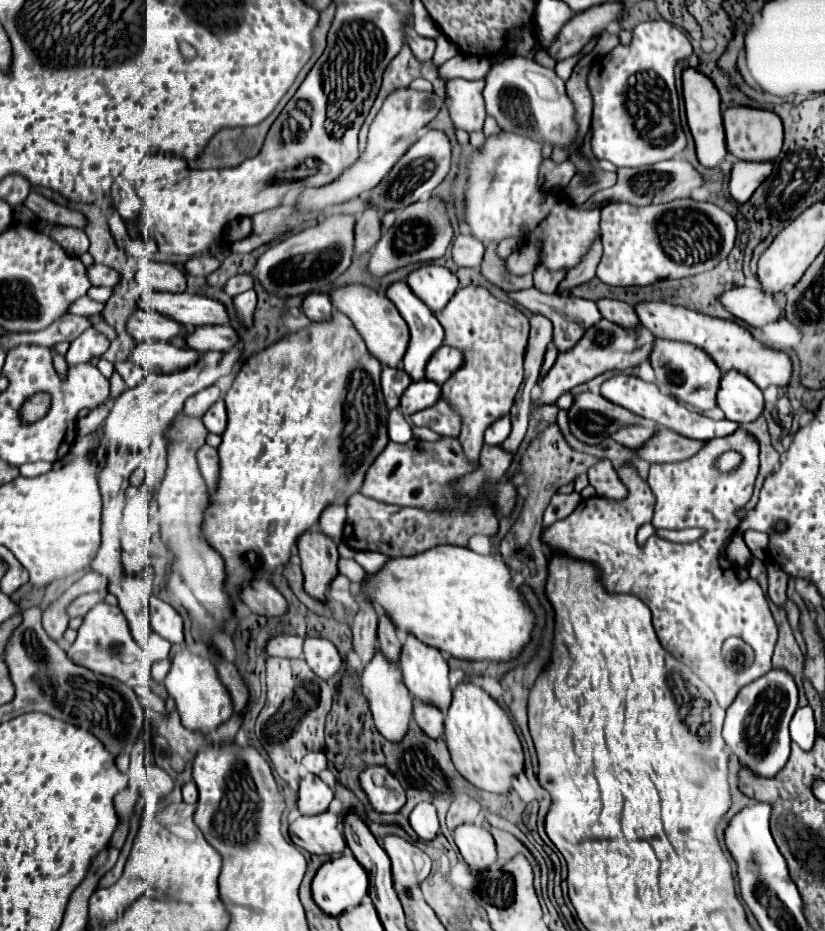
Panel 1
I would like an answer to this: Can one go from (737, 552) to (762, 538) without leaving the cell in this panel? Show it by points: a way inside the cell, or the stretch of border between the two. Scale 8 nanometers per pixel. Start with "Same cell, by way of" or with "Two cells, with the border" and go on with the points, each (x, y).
Two cells, with the border (743, 532), (745, 544), (751, 549), (753, 558)

